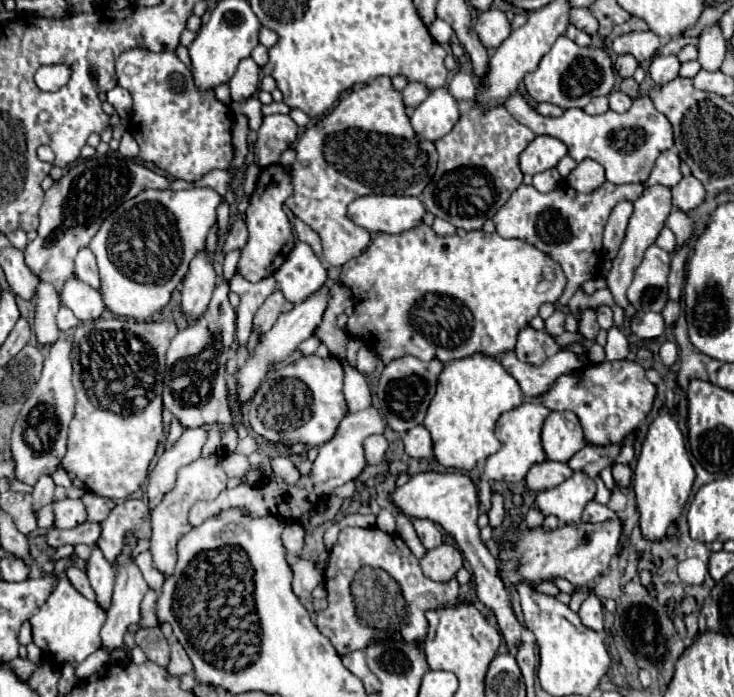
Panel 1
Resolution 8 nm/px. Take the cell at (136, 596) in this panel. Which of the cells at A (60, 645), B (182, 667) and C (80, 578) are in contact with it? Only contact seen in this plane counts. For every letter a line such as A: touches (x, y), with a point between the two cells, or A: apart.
A: touches (101, 628)
B: apart
C: apart

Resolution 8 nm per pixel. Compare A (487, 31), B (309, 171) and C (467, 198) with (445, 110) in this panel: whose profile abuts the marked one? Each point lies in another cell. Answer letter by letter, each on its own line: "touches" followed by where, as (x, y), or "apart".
A: apart
B: touches (415, 131)
C: touches (451, 128)

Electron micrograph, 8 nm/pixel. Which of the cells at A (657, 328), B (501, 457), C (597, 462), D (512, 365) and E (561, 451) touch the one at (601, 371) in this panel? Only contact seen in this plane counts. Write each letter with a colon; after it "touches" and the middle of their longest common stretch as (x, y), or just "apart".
A: apart
B: touches (543, 404)
C: touches (607, 444)
D: touches (558, 378)
E: touches (577, 419)

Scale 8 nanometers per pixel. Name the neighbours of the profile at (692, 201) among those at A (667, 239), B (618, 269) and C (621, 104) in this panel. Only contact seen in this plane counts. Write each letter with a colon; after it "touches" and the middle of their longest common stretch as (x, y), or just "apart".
A: apart
B: touches (671, 198)
C: apart

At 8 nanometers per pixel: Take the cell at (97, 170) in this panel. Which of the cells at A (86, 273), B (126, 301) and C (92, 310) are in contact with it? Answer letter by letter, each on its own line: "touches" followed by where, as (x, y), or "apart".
A: touches (74, 258)
B: touches (122, 203)
C: touches (65, 281)

